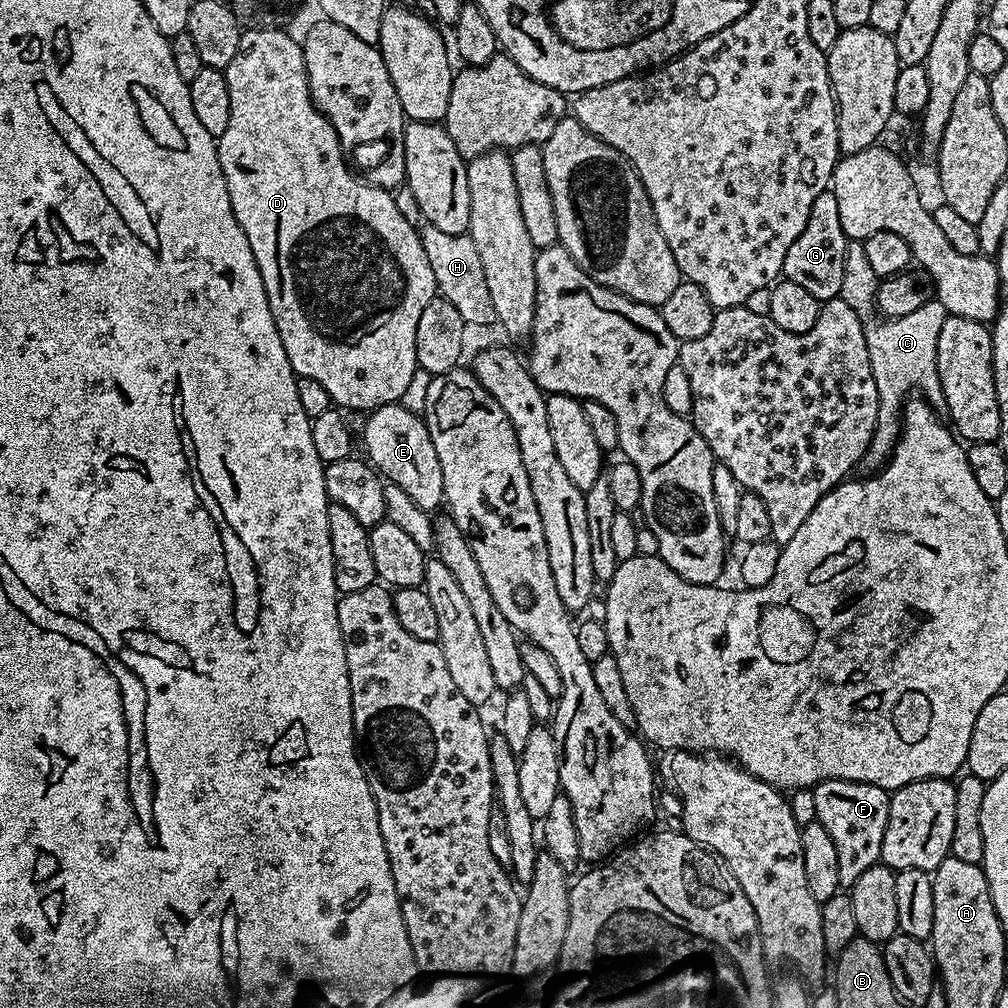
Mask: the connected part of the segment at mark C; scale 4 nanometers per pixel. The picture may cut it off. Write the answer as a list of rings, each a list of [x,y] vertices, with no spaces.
[[[849,243],[846,254],[846,270],[842,270],[842,290],[839,299],[846,302],[846,306],[856,311],[858,318],[864,324],[866,346],[870,350],[870,366],[874,370],[874,386],[878,386],[878,422],[868,444],[866,454],[858,465],[864,474],[875,474],[888,462],[892,451],[896,449],[896,441],[900,439],[902,431],[902,413],[910,394],[917,388],[919,395],[927,400],[933,408],[944,408],[944,395],[936,369],[938,358],[938,334],[942,334],[942,322],[946,322],[948,311],[942,302],[930,298],[914,314],[894,316],[883,322],[878,315],[876,306],[876,290],[878,278],[866,258],[863,243]]]

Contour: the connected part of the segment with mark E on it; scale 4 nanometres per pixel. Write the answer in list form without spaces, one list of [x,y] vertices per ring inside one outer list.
[[[400,402],[394,404],[384,404],[380,408],[373,408],[371,412],[367,413],[366,419],[368,420],[364,424],[364,448],[368,453],[366,453],[367,459],[370,461],[373,468],[380,473],[381,477],[389,484],[397,484],[406,490],[406,494],[410,496],[424,510],[426,513],[432,514],[437,511],[436,507],[441,507],[441,504],[445,501],[444,499],[444,483],[442,482],[442,462],[438,462],[438,450],[434,450],[434,442],[430,442],[430,430],[428,425],[424,423],[423,419],[419,415],[411,412],[410,410],[403,407]]]

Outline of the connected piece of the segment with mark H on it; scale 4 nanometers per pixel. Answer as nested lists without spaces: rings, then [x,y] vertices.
[[[425,223],[419,229],[422,250],[426,250],[426,262],[434,270],[436,291],[458,314],[462,314],[465,325],[484,328],[487,324],[497,323],[494,302],[490,302],[490,286],[486,286],[486,274],[482,271],[482,257],[478,255],[478,246],[474,246],[472,237],[467,234],[446,234],[438,226]]]

